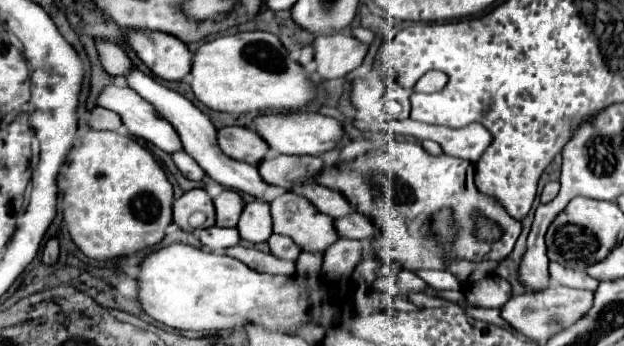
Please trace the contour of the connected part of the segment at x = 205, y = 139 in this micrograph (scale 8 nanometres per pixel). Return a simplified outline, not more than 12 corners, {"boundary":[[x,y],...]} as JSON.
{"boundary":[[139,68],[123,84],[173,124],[215,182],[265,200],[257,168],[227,158],[209,116]]}

